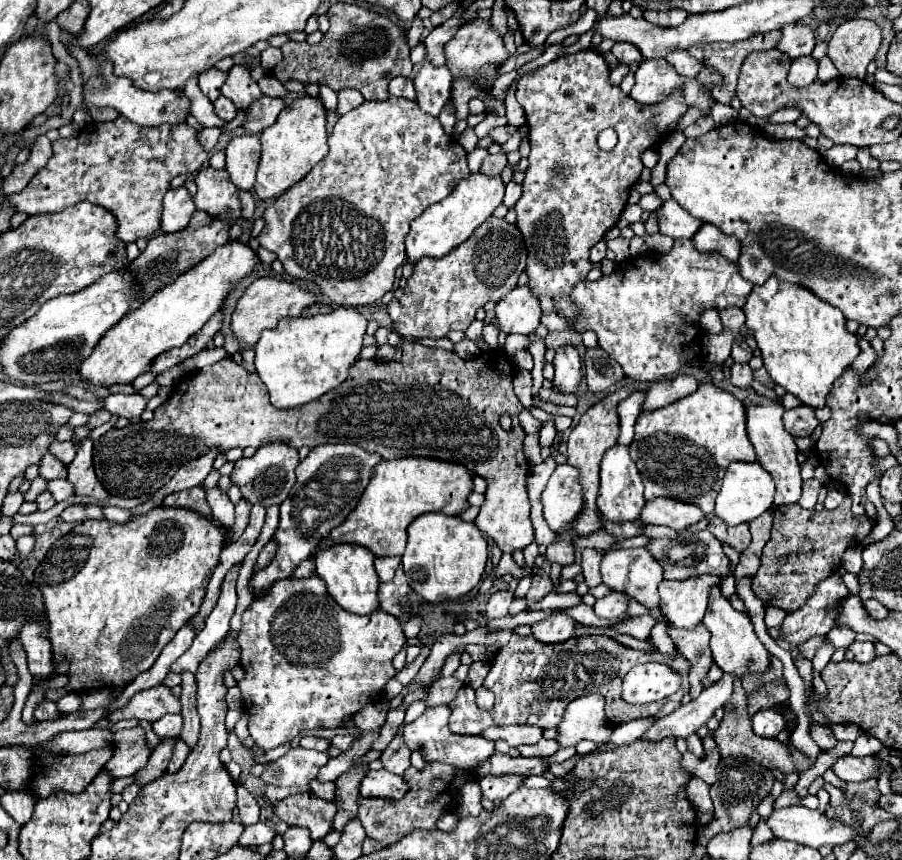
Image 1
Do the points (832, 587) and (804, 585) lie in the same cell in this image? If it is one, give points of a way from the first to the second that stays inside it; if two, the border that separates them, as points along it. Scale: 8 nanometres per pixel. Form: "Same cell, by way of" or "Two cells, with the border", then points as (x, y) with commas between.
Two cells, with the border (788, 613), (801, 609), (806, 604), (806, 601), (814, 595), (815, 588), (824, 579), (837, 572)

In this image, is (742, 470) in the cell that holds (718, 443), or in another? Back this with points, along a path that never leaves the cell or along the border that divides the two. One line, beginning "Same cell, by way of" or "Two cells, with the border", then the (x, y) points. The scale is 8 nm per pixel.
Two cells, with the border (715, 514), (715, 500), (718, 496), (718, 493), (720, 492), (726, 471), (729, 469), (729, 464), (733, 464), (734, 461), (752, 462), (757, 460)

